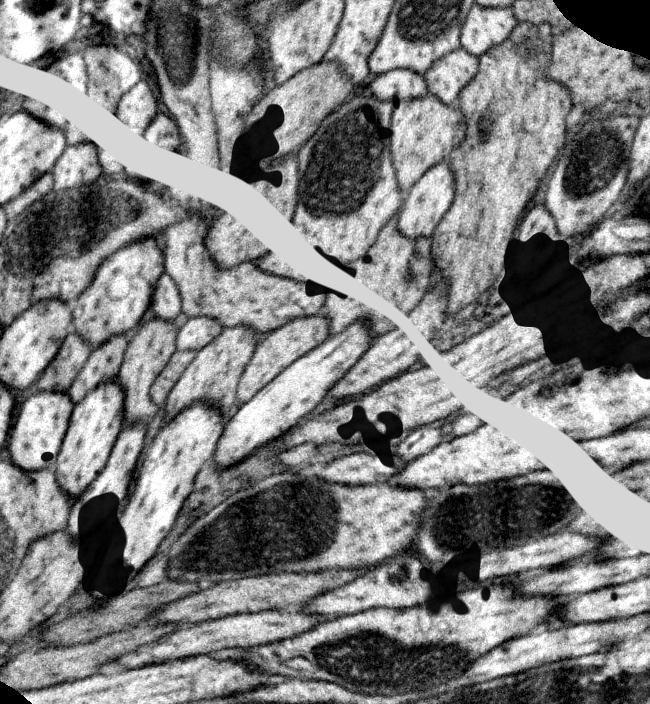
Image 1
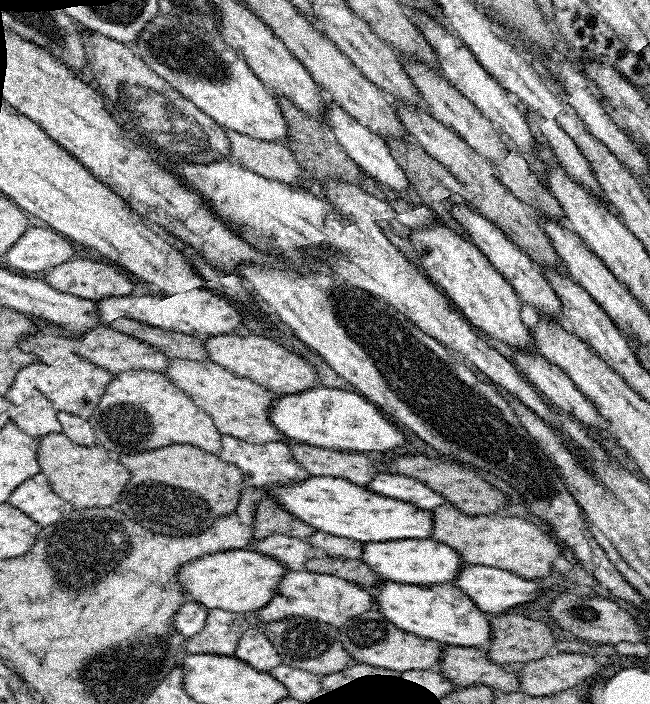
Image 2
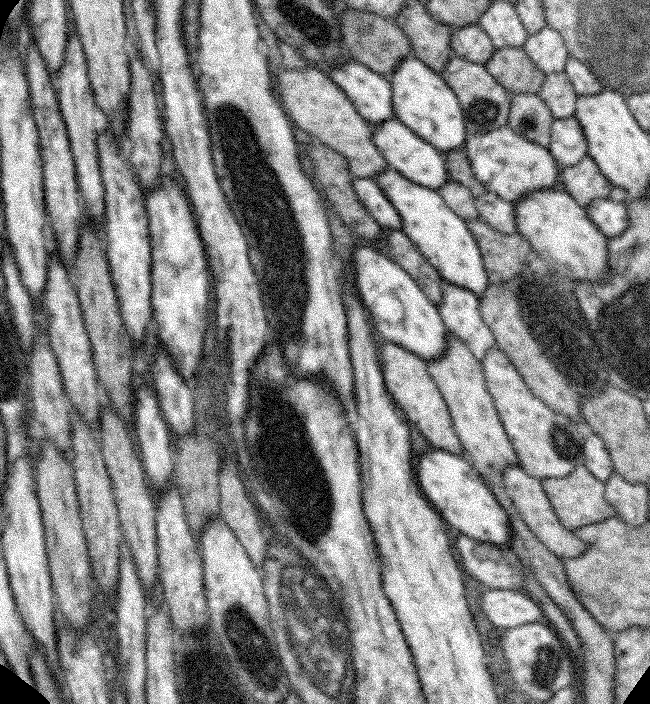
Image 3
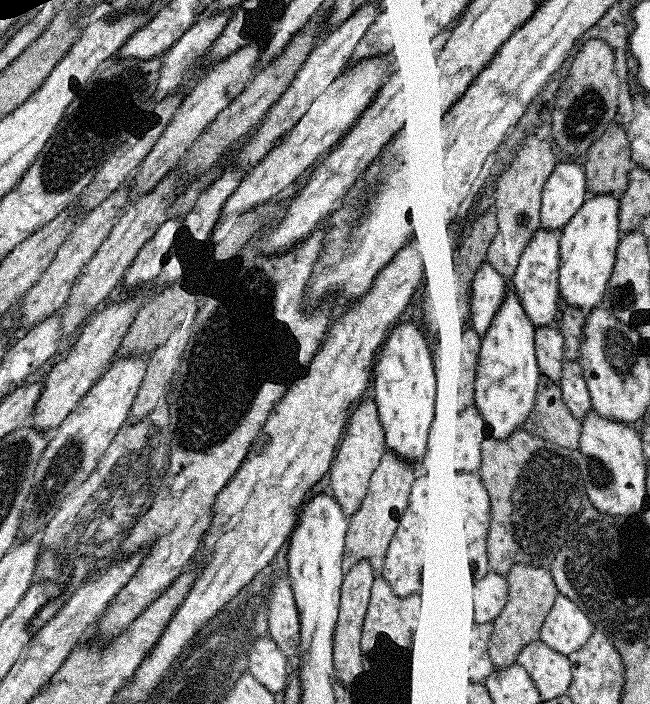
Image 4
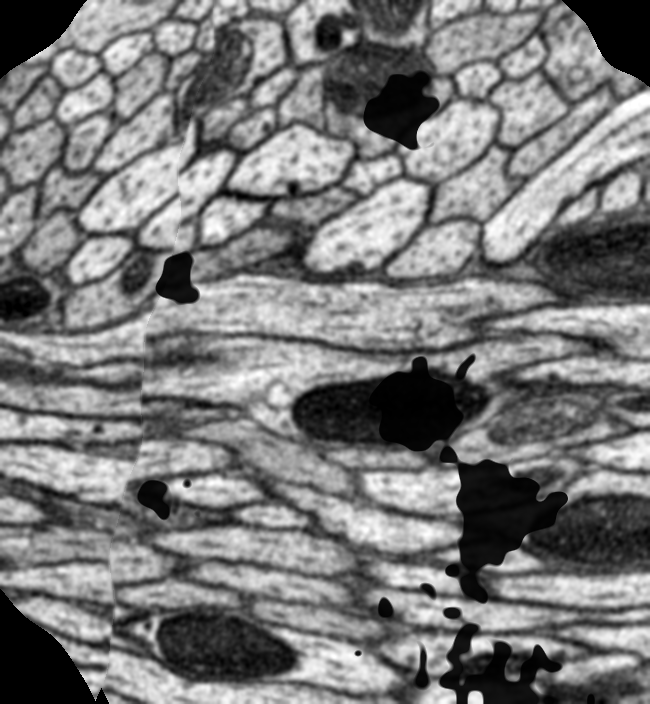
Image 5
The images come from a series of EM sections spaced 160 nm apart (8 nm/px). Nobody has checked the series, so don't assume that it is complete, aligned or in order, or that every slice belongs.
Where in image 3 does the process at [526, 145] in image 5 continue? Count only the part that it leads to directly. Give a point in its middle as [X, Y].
[530, 500]

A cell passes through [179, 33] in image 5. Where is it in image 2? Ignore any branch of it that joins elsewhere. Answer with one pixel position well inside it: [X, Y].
[302, 686]

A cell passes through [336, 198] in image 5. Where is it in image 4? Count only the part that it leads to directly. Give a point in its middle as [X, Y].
[466, 348]

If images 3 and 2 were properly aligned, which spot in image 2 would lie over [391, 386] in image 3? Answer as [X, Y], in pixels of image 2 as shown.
[265, 350]

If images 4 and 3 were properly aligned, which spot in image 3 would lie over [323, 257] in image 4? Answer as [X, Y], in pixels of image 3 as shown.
[282, 280]

